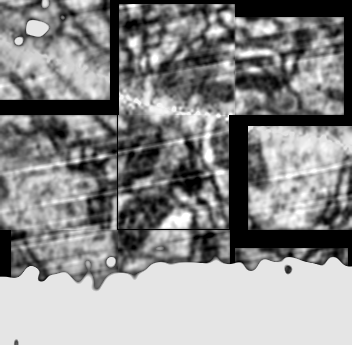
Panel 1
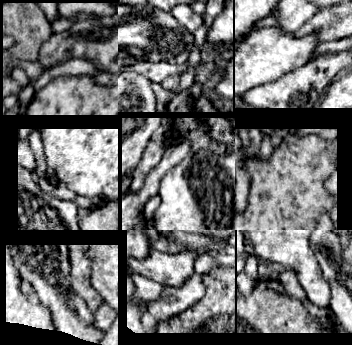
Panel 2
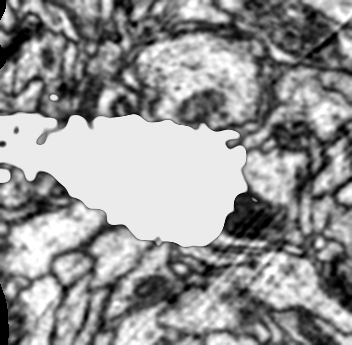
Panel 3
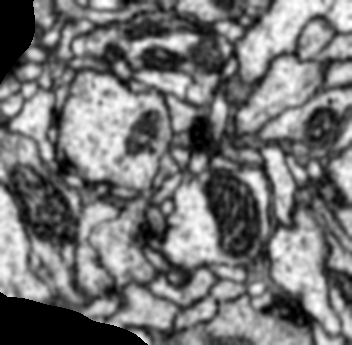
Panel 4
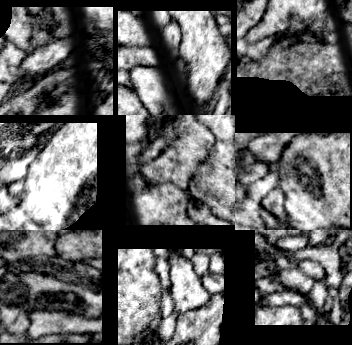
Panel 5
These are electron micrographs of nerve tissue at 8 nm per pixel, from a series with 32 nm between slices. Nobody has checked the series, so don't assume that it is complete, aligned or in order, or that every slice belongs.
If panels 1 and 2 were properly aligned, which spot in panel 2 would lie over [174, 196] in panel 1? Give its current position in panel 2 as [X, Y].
[184, 159]

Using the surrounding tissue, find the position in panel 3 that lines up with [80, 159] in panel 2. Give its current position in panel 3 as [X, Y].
[214, 59]

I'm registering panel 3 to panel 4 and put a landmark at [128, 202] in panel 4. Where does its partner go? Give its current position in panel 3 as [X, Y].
[273, 103]

